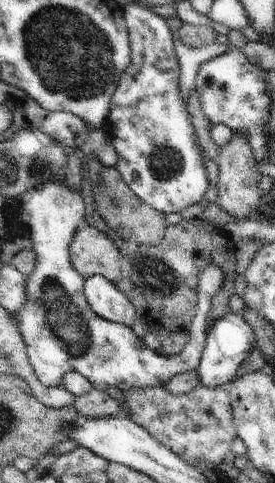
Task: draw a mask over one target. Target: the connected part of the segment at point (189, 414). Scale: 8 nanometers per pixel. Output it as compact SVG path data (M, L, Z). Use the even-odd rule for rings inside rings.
M197 385L191 392L174 395L163 387L148 387L145 389L129 389L123 392L121 410L118 416L131 419L149 431L149 434L163 446L170 448L175 455L185 461L185 464L197 466L201 461L209 464L223 465L224 456L231 452L233 441L239 437L234 424L233 410L230 403L231 397L224 387L206 387Z

